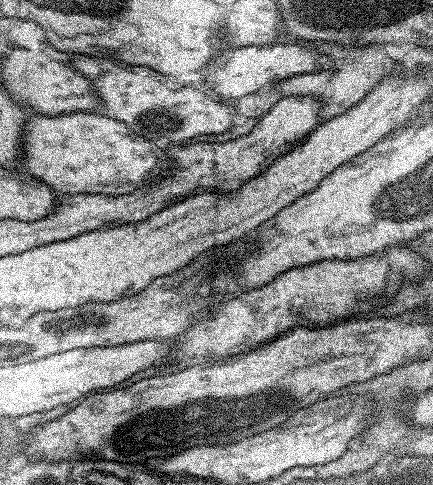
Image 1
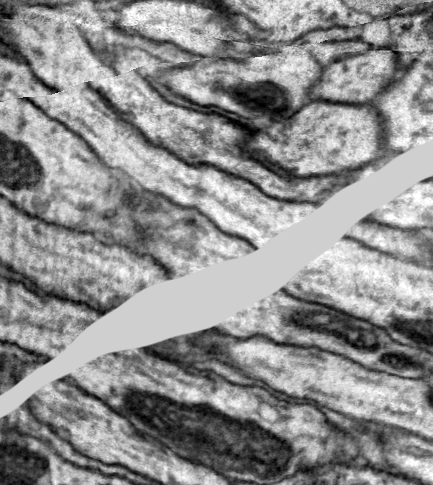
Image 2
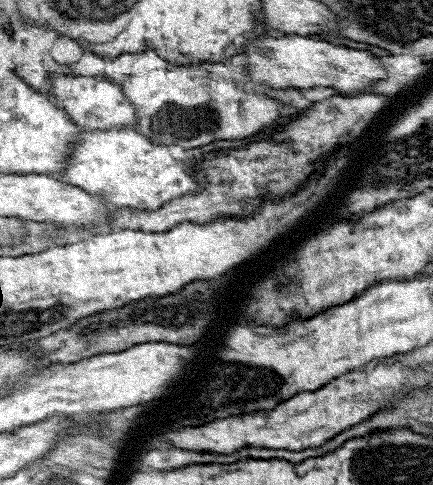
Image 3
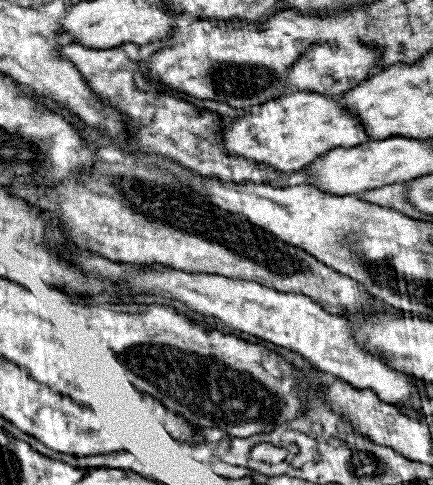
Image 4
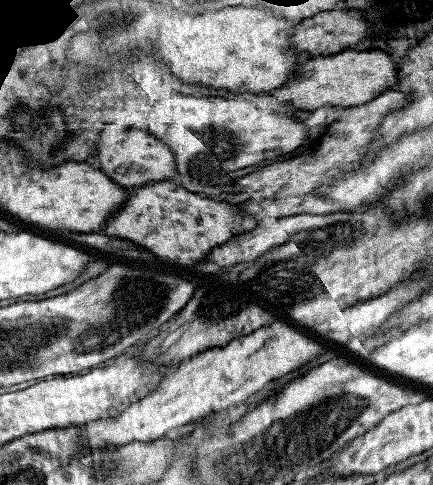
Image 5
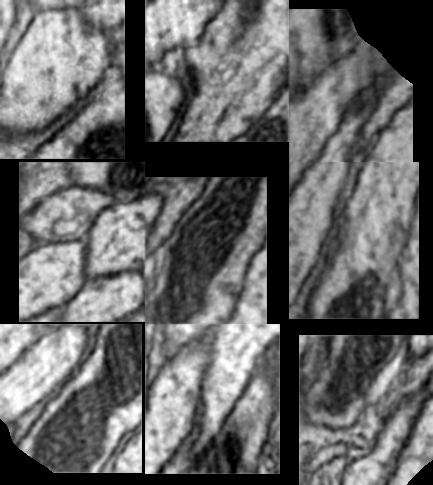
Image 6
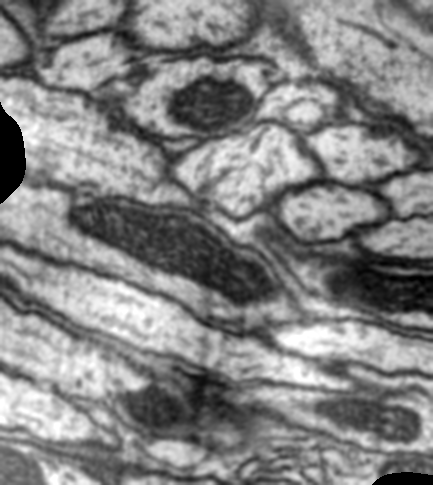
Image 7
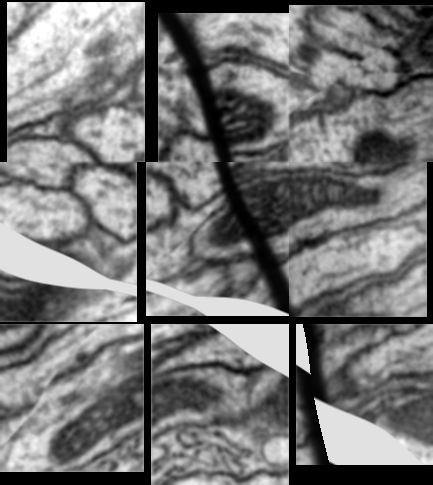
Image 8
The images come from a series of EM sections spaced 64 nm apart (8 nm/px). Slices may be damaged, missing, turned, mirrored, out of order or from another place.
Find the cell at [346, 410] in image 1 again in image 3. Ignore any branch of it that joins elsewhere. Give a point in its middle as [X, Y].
[311, 417]

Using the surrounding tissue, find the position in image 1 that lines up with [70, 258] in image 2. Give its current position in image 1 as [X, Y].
[355, 280]

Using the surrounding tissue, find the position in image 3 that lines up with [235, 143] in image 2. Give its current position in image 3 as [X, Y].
[193, 178]

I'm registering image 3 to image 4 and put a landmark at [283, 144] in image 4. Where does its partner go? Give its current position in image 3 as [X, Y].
[153, 186]

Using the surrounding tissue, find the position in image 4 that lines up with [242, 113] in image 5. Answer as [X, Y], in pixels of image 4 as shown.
[198, 39]

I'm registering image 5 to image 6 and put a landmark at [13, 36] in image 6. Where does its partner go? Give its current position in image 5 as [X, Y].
[240, 3]

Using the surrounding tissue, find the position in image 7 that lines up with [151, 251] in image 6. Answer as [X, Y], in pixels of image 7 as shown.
[218, 214]

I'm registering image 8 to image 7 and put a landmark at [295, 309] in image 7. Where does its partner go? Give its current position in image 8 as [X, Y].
[173, 272]

